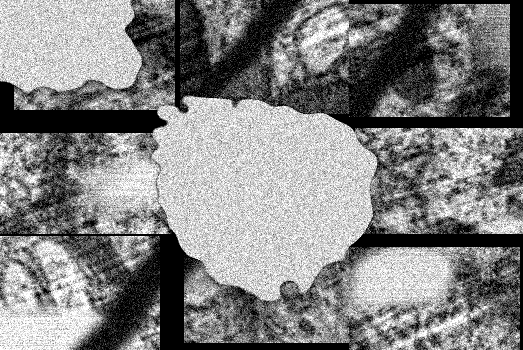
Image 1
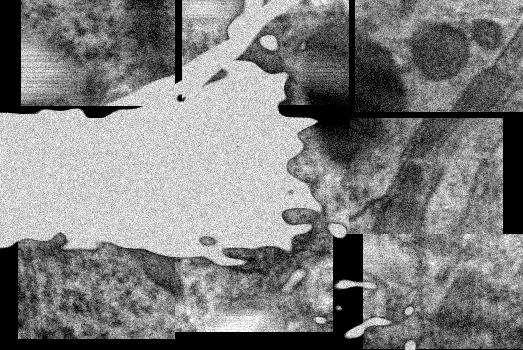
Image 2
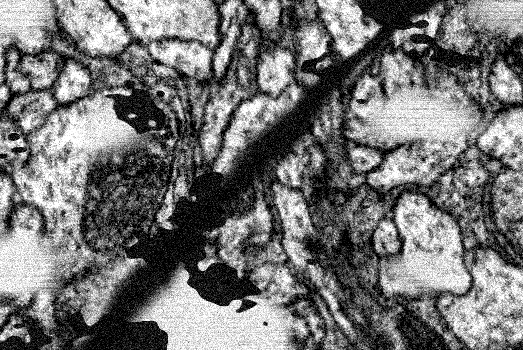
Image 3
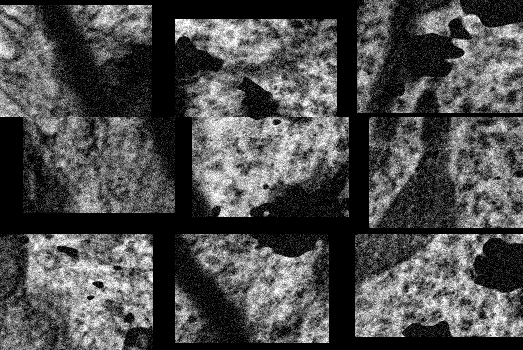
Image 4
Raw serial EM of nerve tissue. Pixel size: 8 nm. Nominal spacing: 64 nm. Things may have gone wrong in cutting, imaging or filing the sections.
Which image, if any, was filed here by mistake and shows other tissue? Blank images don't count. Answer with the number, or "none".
3

